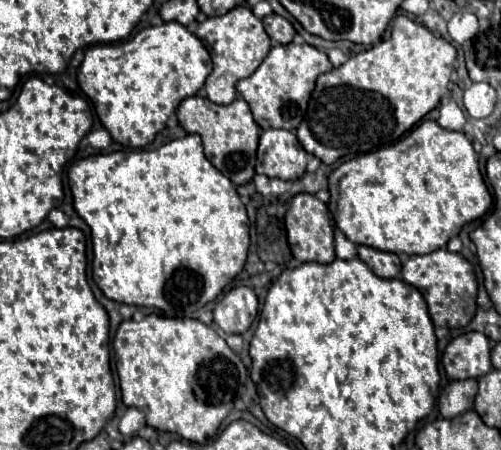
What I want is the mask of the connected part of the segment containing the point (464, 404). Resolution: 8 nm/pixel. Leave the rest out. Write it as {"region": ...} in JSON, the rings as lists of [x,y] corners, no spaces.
{"region":[[[451,381],[439,395],[439,411],[443,417],[457,417],[473,407],[473,397],[477,393],[477,381]]]}

